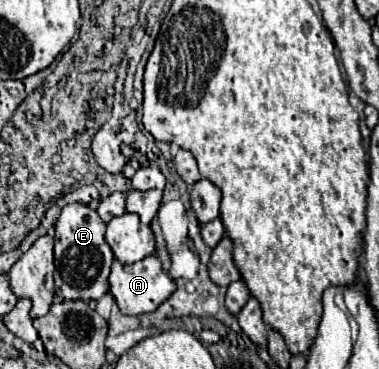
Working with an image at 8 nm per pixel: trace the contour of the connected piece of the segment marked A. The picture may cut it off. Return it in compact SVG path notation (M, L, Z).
M148 255L138 263L132 265L124 265L120 261L112 263L112 271L108 277L108 293L116 299L120 311L124 315L142 315L142 313L152 313L158 309L158 305L162 305L172 291L176 289L176 283L166 275L166 271L162 269L160 261L156 255Z

